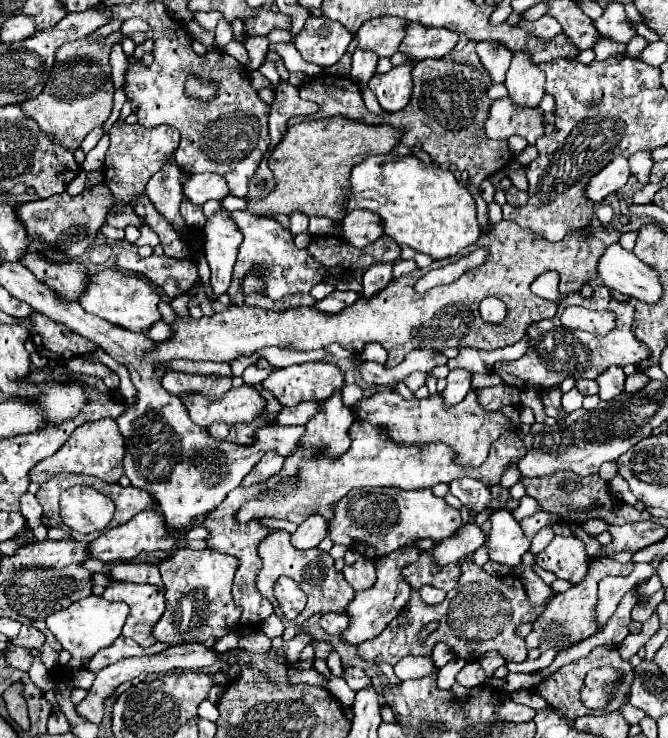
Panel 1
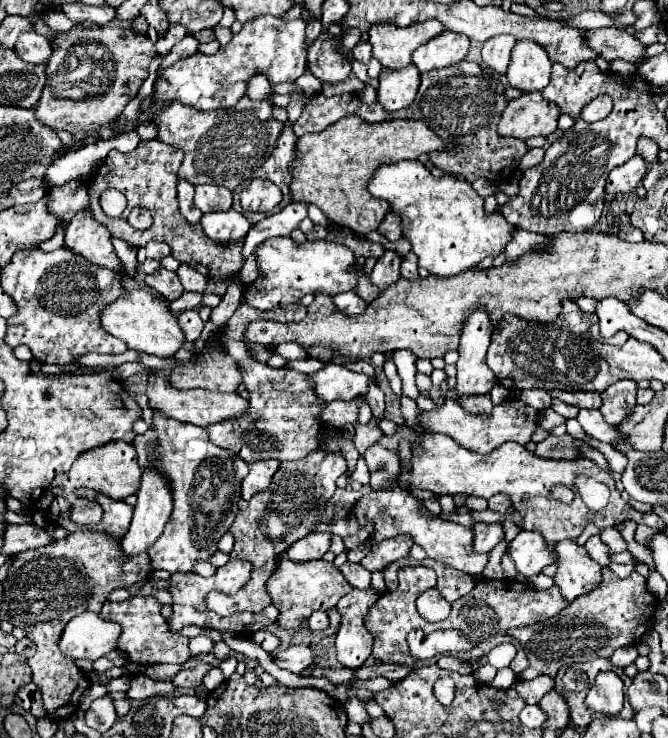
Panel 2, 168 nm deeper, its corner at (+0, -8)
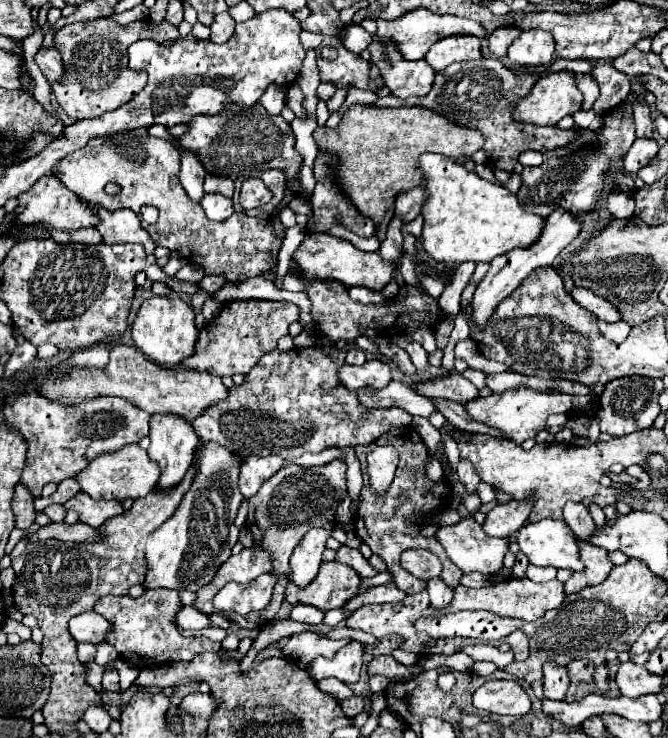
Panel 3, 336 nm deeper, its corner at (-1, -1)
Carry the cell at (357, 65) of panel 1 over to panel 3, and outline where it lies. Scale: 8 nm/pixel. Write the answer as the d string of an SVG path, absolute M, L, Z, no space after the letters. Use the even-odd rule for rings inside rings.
M352 25L342 33L342 43L352 51L352 53L362 53L364 49L368 49L368 45L372 43L372 37L360 27L360 25Z

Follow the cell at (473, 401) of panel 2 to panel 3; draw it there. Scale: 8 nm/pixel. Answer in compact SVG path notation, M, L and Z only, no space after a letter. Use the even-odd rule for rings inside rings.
M452 373L448 377L440 377L418 385L418 393L424 397L444 397L456 403L468 403L480 395L478 389L460 373Z

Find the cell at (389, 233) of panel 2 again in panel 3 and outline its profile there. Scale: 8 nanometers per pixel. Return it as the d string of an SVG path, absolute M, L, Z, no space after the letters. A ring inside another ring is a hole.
M414 187L410 191L404 191L396 199L394 215L398 215L398 219L402 219L402 223L410 223L412 219L416 219L420 215L420 207L422 207L424 199L426 199L424 187Z

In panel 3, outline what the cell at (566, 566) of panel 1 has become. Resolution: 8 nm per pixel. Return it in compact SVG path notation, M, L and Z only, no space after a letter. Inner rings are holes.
M582 543L580 559L584 563L584 571L574 571L570 575L570 579L564 585L566 593L574 593L574 591L580 591L588 585L602 583L608 577L610 569L614 567L606 557L606 549L594 547L592 543Z

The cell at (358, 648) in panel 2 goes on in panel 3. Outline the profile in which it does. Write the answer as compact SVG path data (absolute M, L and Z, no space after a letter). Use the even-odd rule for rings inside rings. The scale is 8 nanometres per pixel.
M350 641L334 659L316 659L314 663L308 665L308 673L320 681L324 677L336 677L342 683L356 683L362 667L362 657L364 657L364 643L360 641Z

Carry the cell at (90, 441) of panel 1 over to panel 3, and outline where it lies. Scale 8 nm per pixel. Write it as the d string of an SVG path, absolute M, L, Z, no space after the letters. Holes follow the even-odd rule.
M138 445L122 447L122 451L114 451L110 455L100 455L98 459L90 461L90 467L86 471L80 471L74 479L78 481L80 489L88 493L94 499L140 499L142 495L148 495L156 483L158 483L160 467L148 459L146 451Z

